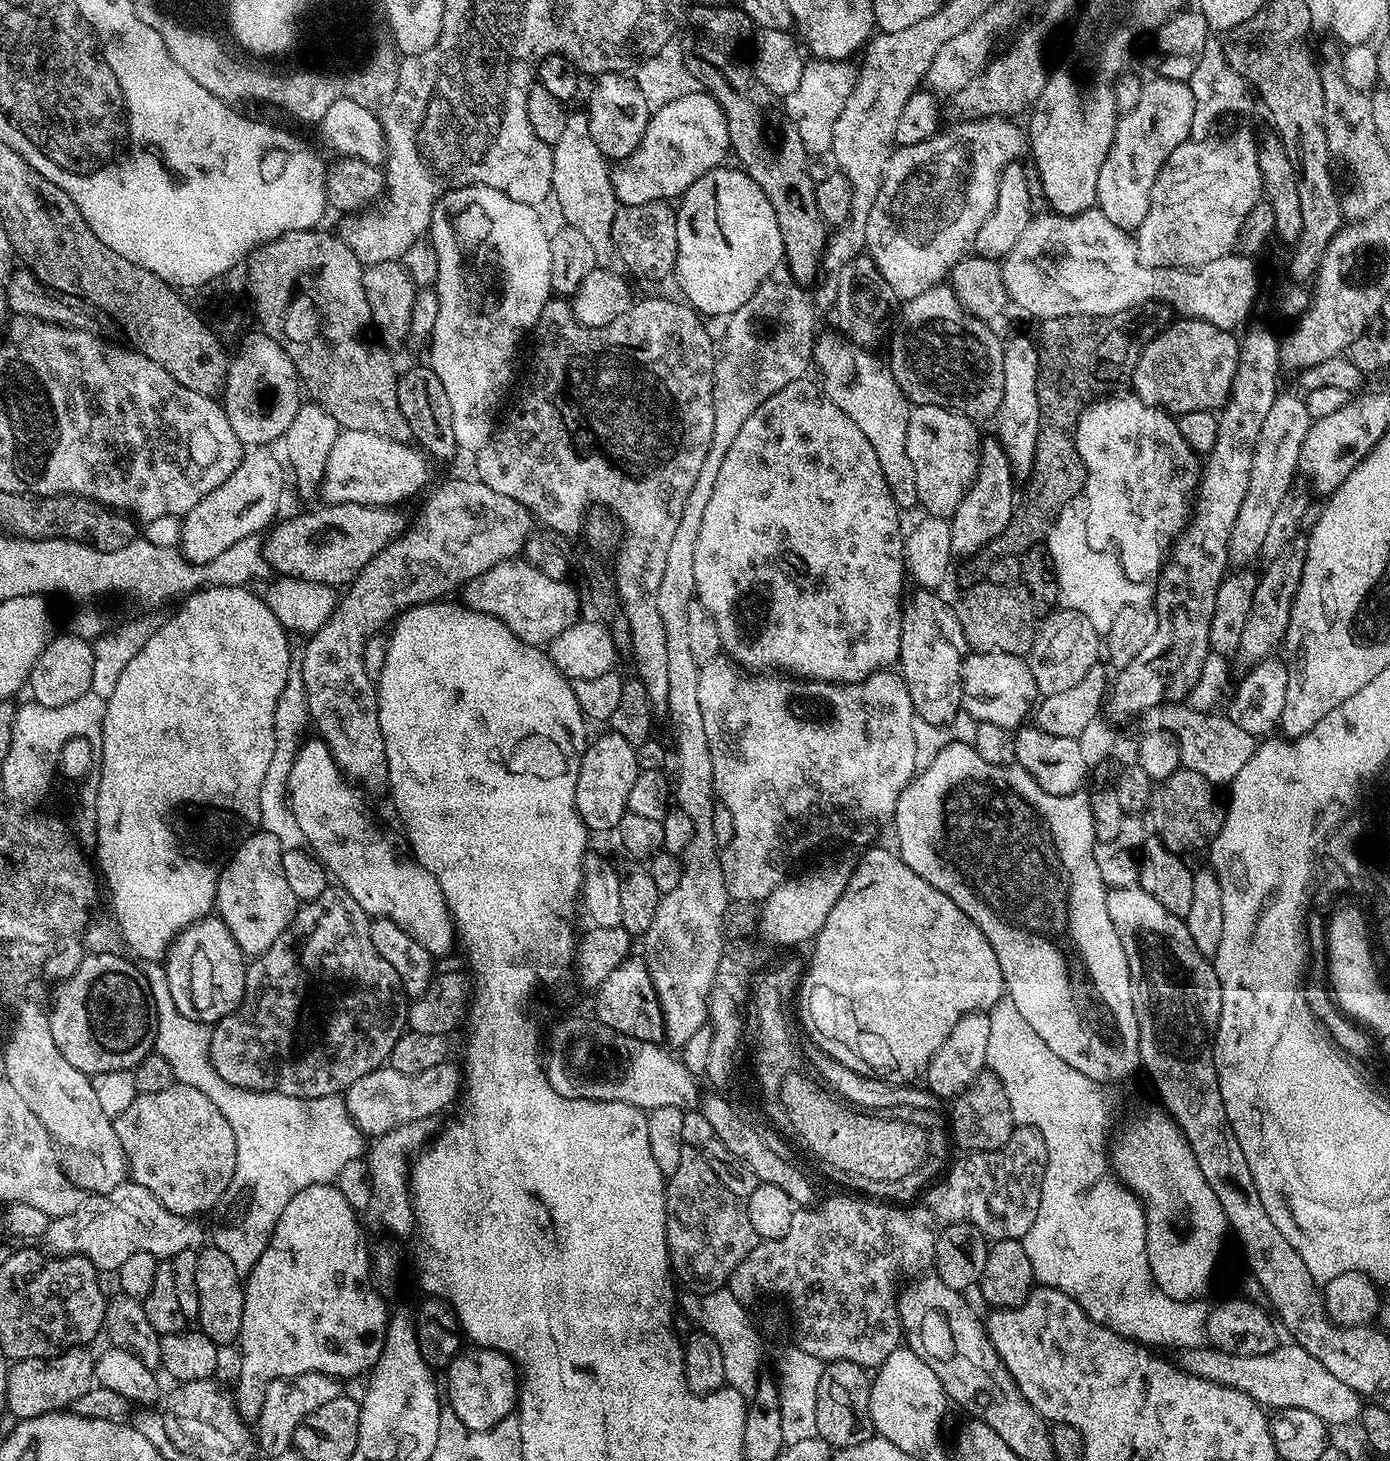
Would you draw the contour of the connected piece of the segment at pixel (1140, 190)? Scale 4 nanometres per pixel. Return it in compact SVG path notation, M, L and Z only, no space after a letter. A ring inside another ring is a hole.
M1183 79L1152 80L1141 87L1138 106L1117 119L1116 137L1102 170L1098 170L1096 191L1096 204L1110 222L1129 230L1140 227L1146 210L1150 210L1150 194L1166 158L1191 137L1194 108L1194 96Z

